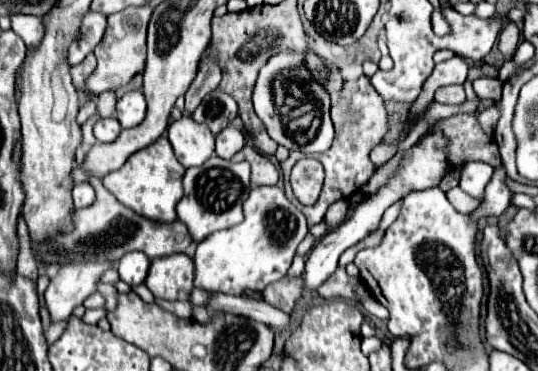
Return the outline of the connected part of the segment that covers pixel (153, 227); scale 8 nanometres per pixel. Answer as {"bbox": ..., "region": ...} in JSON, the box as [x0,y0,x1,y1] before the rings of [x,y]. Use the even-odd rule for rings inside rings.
{"bbox":[31,177,193,266],"region":[[[91,177],[91,185],[96,193],[95,204],[89,208],[73,210],[71,232],[55,234],[43,242],[31,242],[33,256],[37,262],[63,266],[65,262],[79,262],[81,258],[85,258],[85,262],[113,262],[115,264],[119,262],[121,256],[133,250],[141,250],[153,260],[153,258],[161,258],[173,252],[185,252],[185,248],[193,242],[187,228],[179,220],[171,224],[153,222],[149,218],[133,214],[129,208],[119,204],[117,198],[103,188],[102,180]]]}

